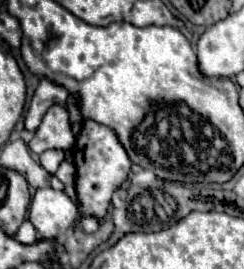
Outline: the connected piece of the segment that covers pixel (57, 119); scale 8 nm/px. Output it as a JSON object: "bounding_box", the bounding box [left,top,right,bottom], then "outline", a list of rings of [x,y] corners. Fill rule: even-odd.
{"bounding_box":[28,104,74,152],"outline":[[[54,104],[42,118],[40,128],[34,138],[28,142],[32,152],[44,152],[48,148],[68,150],[74,144],[74,134],[68,124],[68,110],[64,104]]]}

